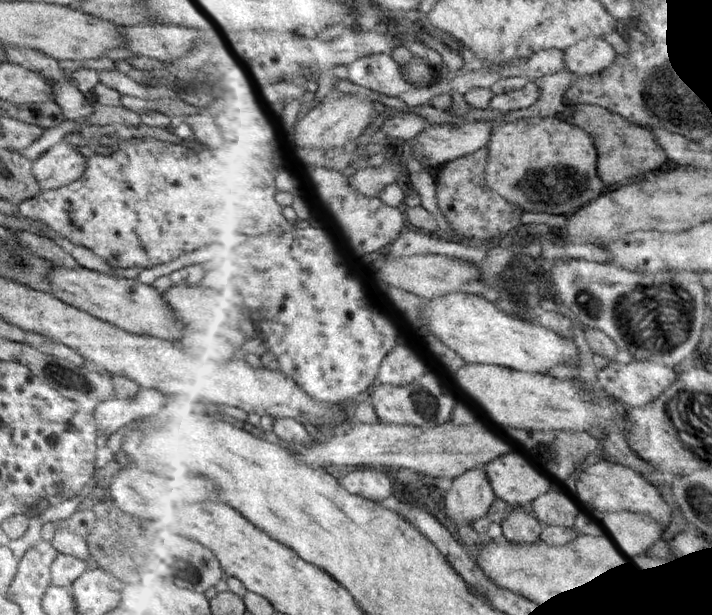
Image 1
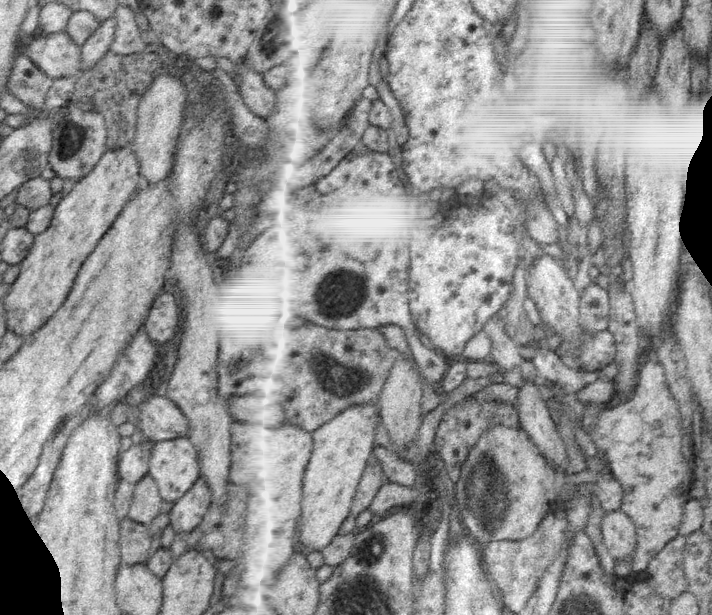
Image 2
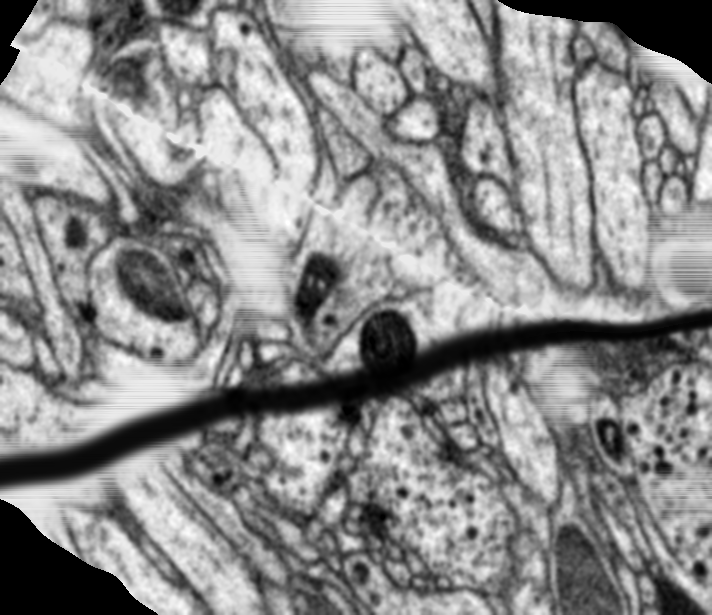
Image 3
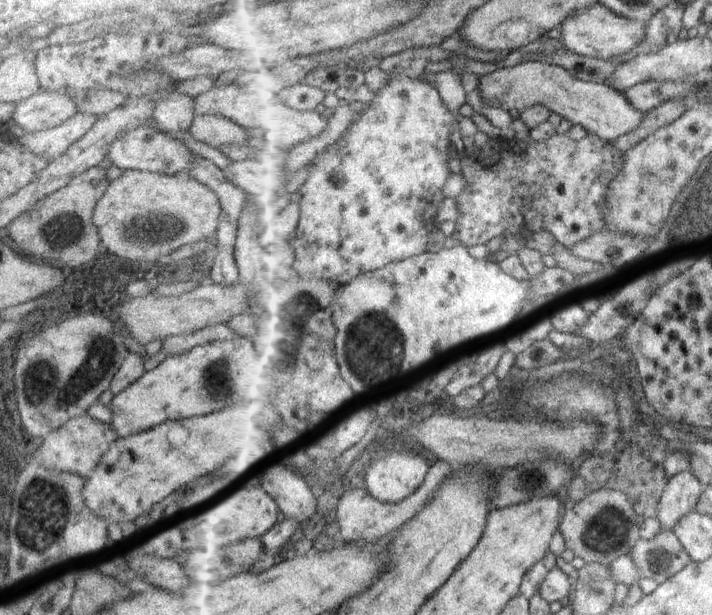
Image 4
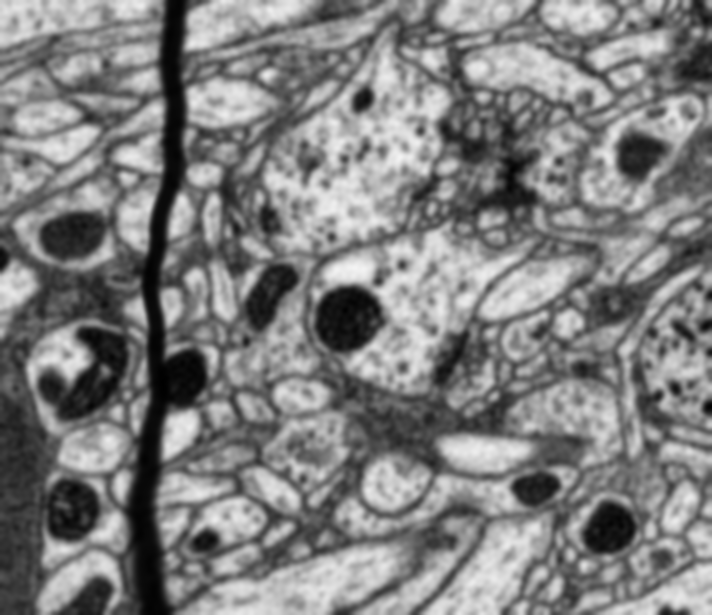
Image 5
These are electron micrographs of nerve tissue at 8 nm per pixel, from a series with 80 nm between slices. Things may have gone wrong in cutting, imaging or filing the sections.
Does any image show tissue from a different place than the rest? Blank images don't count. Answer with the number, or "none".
none

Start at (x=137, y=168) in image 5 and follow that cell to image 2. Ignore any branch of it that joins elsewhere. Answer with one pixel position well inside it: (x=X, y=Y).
(x=531, y=411)

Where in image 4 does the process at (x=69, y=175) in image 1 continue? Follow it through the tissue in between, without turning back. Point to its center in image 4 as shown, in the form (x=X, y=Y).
(x=602, y=111)

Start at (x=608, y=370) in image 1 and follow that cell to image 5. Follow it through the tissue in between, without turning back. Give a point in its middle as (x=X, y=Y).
(x=95, y=450)

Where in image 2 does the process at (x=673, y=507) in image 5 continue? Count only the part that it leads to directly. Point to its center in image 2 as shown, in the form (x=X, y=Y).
(x=97, y=46)

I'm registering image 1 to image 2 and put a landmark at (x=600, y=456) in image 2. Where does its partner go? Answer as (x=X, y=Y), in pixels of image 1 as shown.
(x=515, y=71)

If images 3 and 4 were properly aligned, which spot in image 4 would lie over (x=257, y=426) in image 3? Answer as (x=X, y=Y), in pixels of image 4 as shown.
(x=355, y=143)

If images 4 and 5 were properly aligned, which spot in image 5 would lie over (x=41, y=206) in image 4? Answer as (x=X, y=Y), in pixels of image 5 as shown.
(x=49, y=209)

